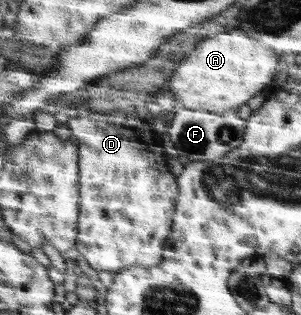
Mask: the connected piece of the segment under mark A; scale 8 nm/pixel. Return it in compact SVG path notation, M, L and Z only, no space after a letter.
M232 28L225 33L202 39L178 65L178 71L169 79L176 103L184 109L204 109L212 113L236 110L262 91L276 75L278 57L270 47Z

